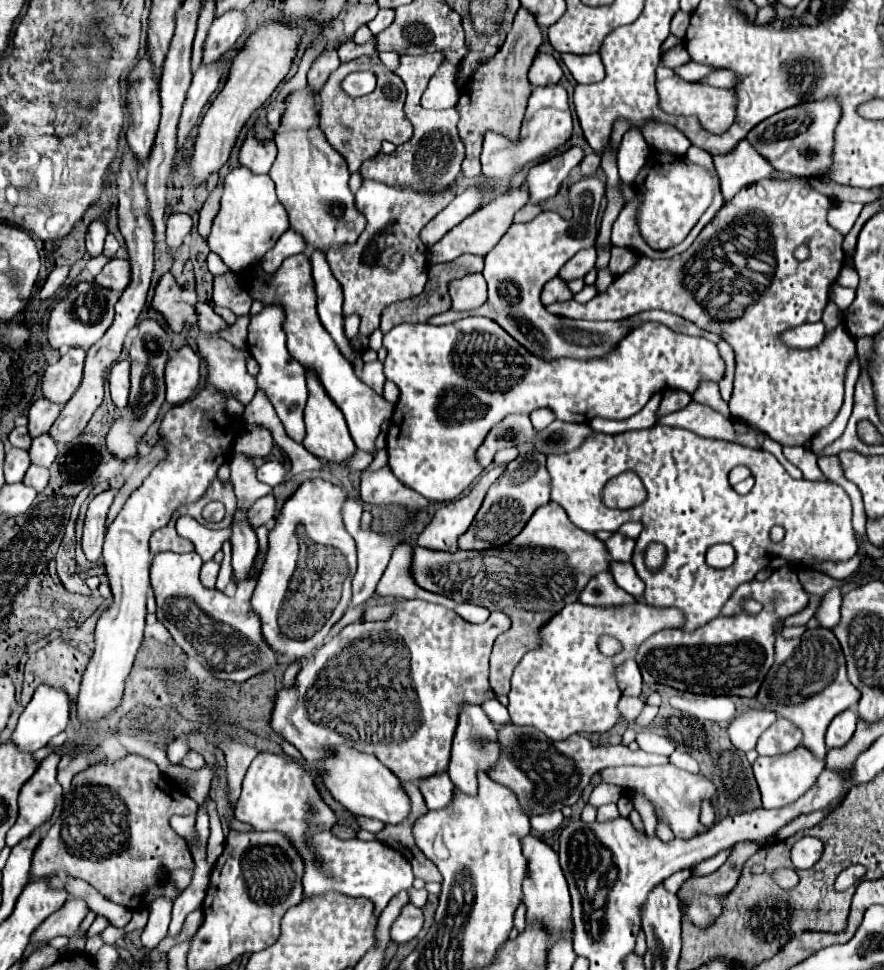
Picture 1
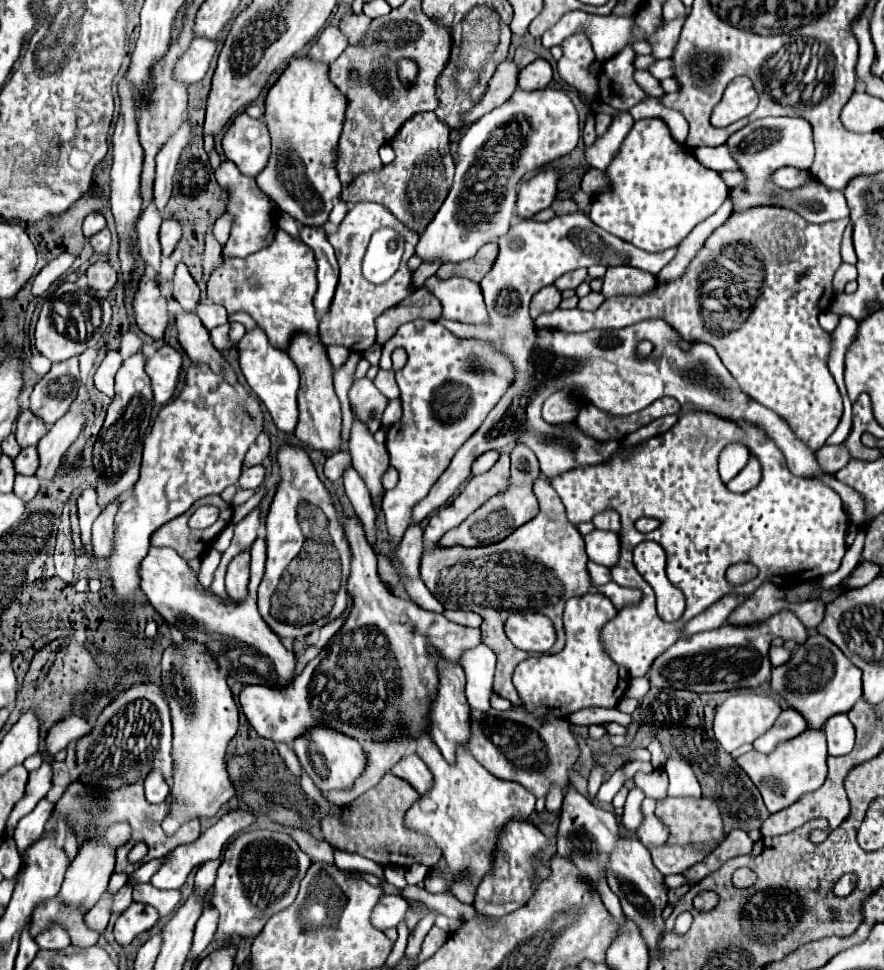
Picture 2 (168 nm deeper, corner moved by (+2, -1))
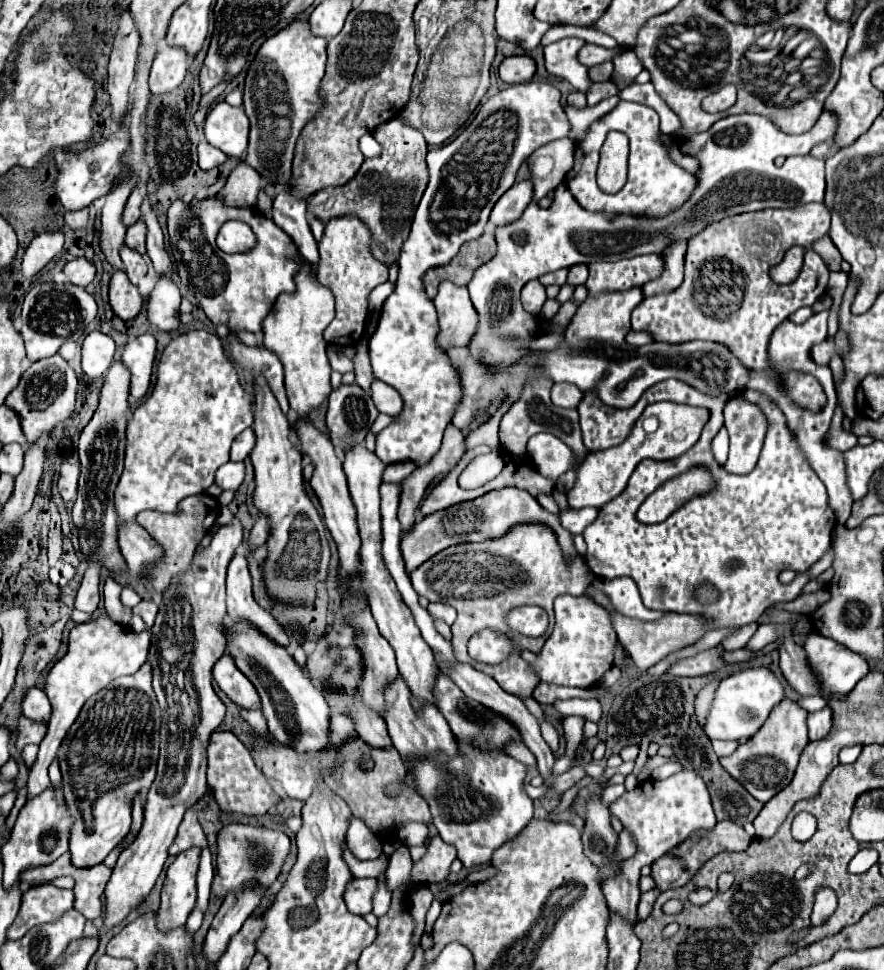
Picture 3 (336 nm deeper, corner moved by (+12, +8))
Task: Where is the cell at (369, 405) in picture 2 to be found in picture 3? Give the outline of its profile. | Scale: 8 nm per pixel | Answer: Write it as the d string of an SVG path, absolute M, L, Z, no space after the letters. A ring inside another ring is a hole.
M341 385L329 395L327 427L337 453L345 453L351 445L363 445L365 435L377 419L379 411L367 391L359 385Z

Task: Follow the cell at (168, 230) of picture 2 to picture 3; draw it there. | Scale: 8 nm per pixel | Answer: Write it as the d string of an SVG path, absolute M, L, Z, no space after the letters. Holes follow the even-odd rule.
M137 221L135 225L131 225L127 229L127 237L125 237L125 243L135 247L139 253L145 253L147 247L145 247L145 239L147 239L147 225L143 221Z

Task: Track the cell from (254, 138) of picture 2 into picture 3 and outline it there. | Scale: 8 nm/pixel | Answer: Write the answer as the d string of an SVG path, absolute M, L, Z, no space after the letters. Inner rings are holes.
M217 103L205 121L205 139L227 157L243 159L249 143L249 119L243 107Z

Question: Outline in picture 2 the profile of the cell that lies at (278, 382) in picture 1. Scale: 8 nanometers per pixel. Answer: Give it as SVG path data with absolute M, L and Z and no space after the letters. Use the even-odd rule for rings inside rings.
M255 328L247 332L241 342L237 344L239 354L239 368L249 384L249 388L259 396L259 400L265 404L269 414L273 416L273 422L279 430L291 434L297 426L297 390L299 390L299 372L293 360L287 356L287 352L277 350L269 344L265 332L261 328Z

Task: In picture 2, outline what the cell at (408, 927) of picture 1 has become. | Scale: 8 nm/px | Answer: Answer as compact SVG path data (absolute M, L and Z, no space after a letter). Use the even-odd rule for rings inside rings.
M383 894L371 912L371 922L379 930L395 928L405 918L407 908L409 908L409 904L405 898L395 896L395 894Z

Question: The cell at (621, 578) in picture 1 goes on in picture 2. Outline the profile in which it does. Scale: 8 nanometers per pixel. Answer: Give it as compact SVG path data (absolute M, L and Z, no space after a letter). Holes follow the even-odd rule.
M593 530L585 536L587 554L597 564L611 568L619 560L619 536L609 530Z

